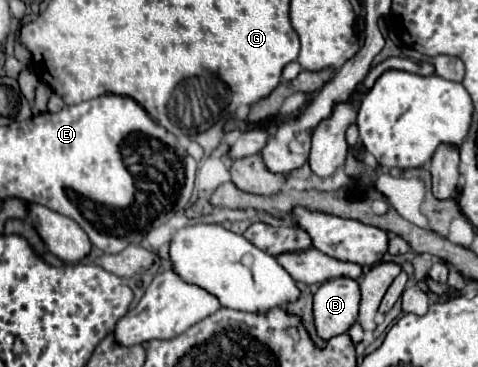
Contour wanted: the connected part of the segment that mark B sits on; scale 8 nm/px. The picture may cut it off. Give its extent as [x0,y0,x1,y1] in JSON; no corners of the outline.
[313,278,359,340]

